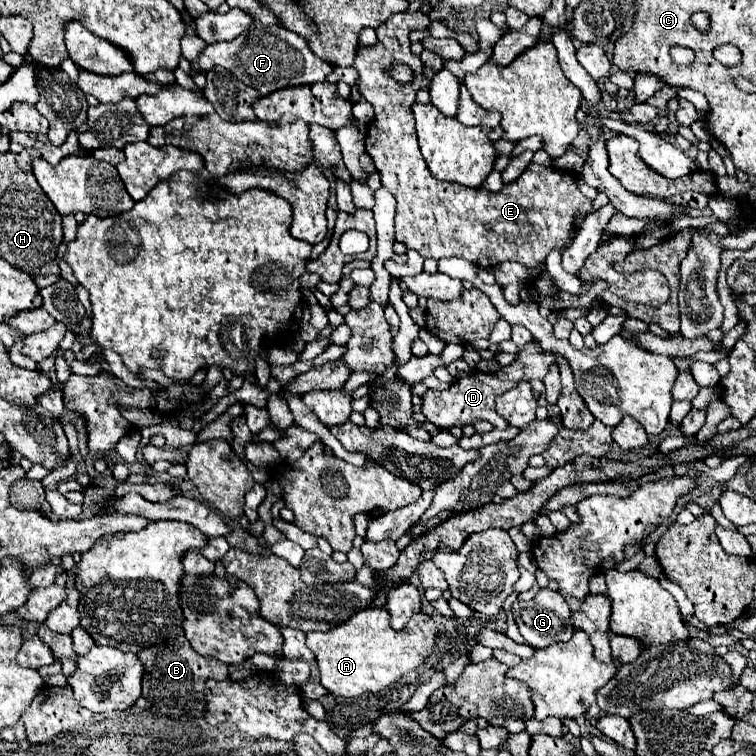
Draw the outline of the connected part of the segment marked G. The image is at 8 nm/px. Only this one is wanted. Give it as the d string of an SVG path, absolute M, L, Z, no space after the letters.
M540 589L534 599L512 603L512 615L522 637L532 647L548 647L552 643L568 641L574 633L570 623L570 609L564 597L552 589Z

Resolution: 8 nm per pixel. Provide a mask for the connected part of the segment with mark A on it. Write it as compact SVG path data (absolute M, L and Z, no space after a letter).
M384 607L364 609L326 633L306 633L306 643L318 659L322 687L328 695L344 699L378 693L408 671L414 671L432 653L434 639L436 625L430 615L416 613L404 629L394 631L390 627L390 613Z

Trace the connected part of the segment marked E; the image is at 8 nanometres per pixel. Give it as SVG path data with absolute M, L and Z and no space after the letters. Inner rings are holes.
M406 11L392 15L378 27L378 41L368 47L358 47L352 67L358 71L356 87L362 97L372 103L376 117L368 125L366 153L370 153L382 185L396 199L396 241L408 249L416 249L424 259L460 257L480 267L494 267L502 261L518 261L536 269L546 255L560 245L570 245L574 215L590 213L592 201L586 199L570 171L542 167L530 163L514 181L506 183L498 193L488 193L484 187L458 187L458 183L438 181L430 175L418 147L412 105L416 91L422 89L424 63L412 55L408 35L416 29L428 29L430 19L422 11ZM408 63L414 69L414 81L400 85L388 77L384 67Z

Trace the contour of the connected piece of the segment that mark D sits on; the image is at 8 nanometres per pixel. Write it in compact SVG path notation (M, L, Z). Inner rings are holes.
M474 371L462 379L456 379L450 389L446 391L434 391L428 389L422 395L422 415L426 417L426 421L430 421L432 425L436 425L438 429L452 429L452 427L464 427L470 425L478 419L482 421L490 421L496 429L506 429L508 423L498 417L496 409L494 409L494 399L502 393L506 393L510 387L514 387L514 381L500 381L494 373L482 373L482 371Z

